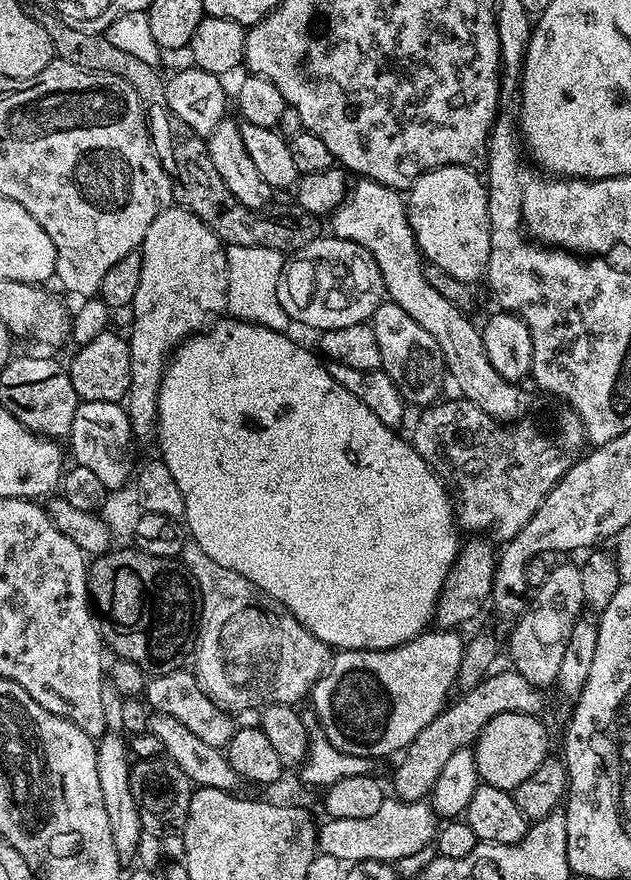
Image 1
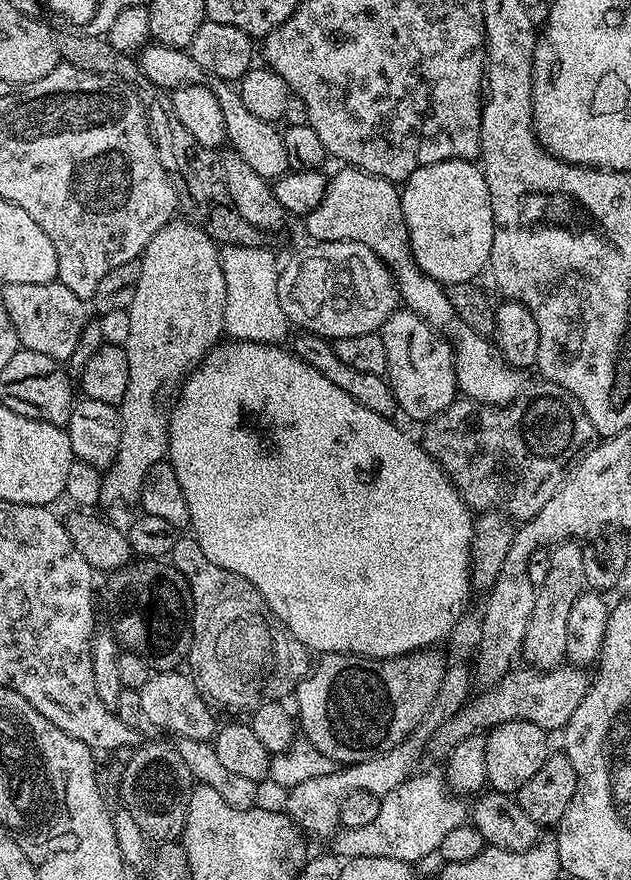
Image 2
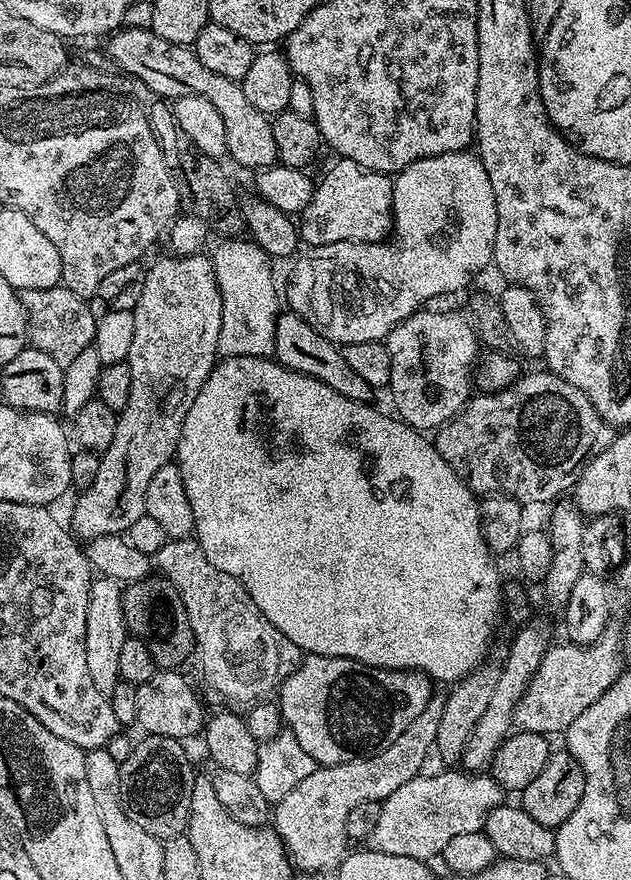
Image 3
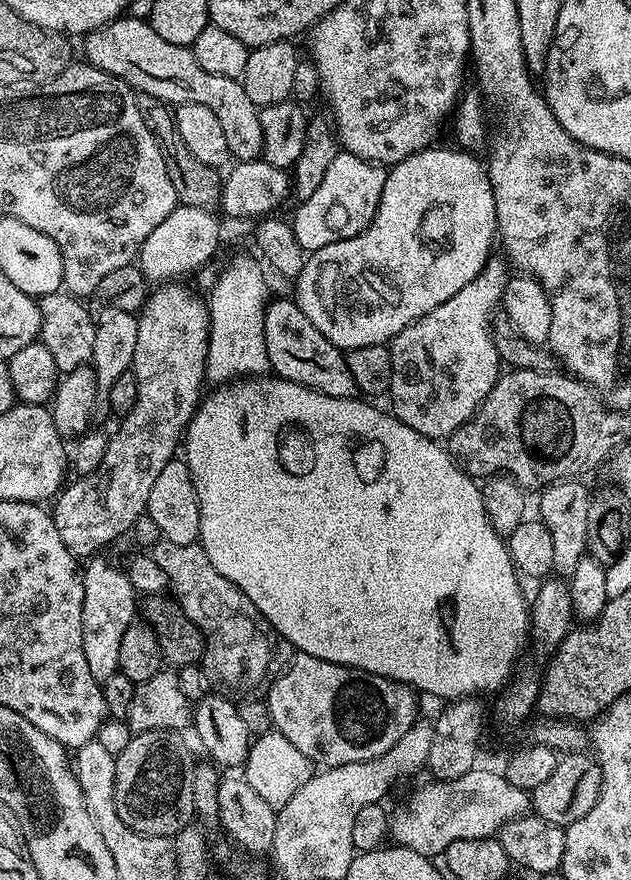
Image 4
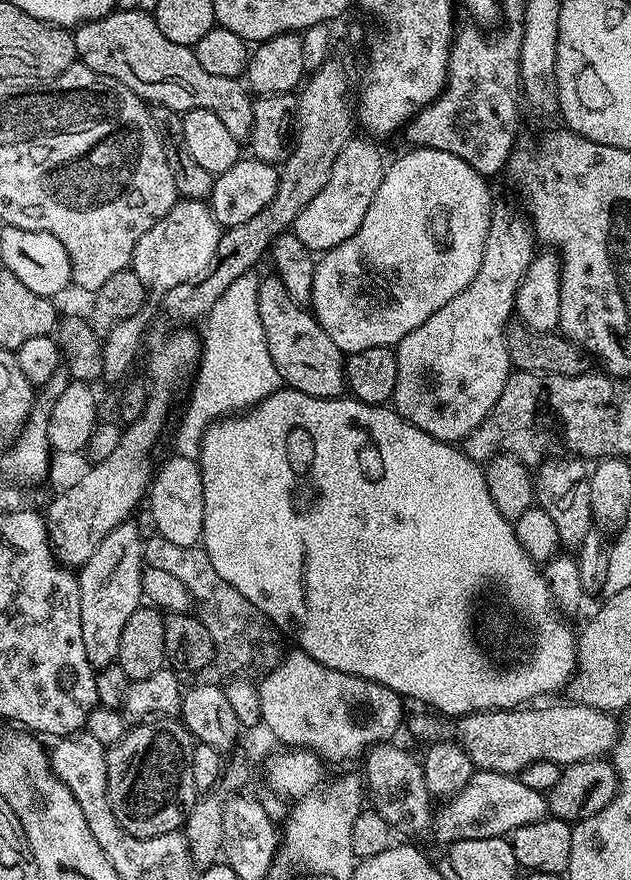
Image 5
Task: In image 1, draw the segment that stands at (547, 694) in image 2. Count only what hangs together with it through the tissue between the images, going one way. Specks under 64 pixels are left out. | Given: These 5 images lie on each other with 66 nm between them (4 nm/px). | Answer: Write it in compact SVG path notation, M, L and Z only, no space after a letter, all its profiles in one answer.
M514 670L508 672L493 671L469 692L459 695L456 702L449 703L410 742L399 757L400 765L396 768L396 773L392 776L392 788L397 797L401 800L424 800L429 795L438 782L438 774L442 774L446 762L450 762L450 757L454 750L462 750L475 745L480 737L480 731L494 718L503 712L517 712L518 714L530 714L531 716L543 713L545 693L539 688L535 688L522 674Z

